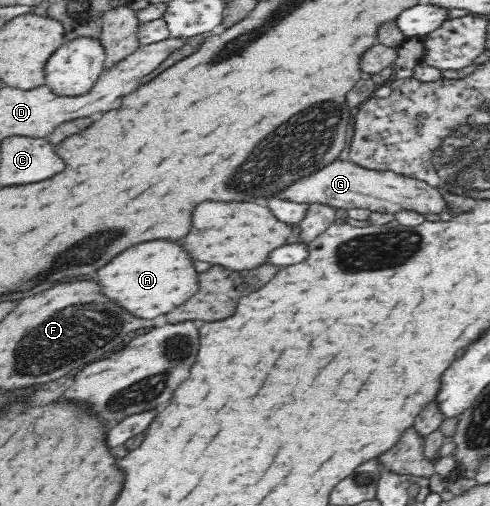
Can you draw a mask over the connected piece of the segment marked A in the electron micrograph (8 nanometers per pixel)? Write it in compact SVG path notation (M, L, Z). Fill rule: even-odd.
M152 240L128 248L124 254L116 256L108 266L104 266L104 270L100 270L98 280L104 286L106 296L120 302L128 312L146 320L168 314L200 290L194 258L182 244L172 240Z

